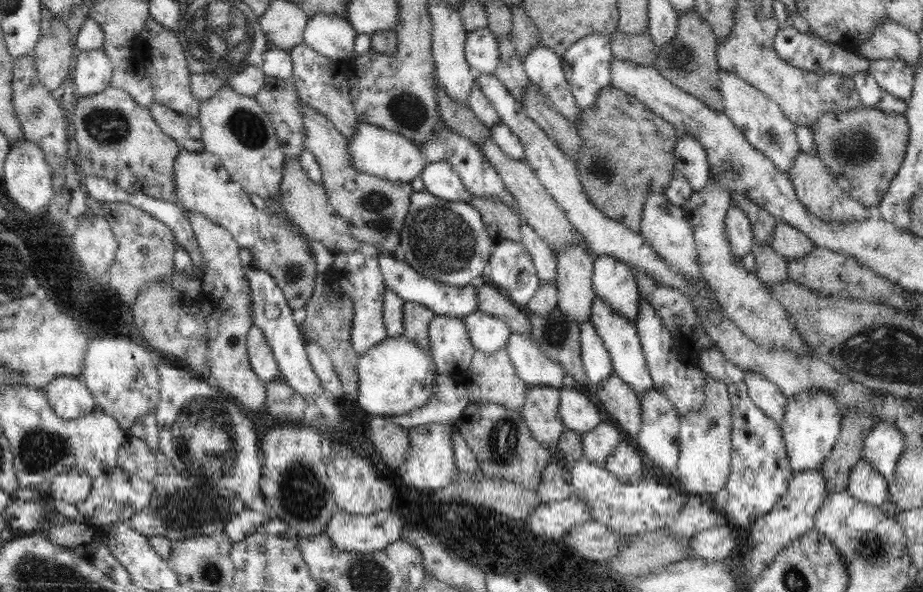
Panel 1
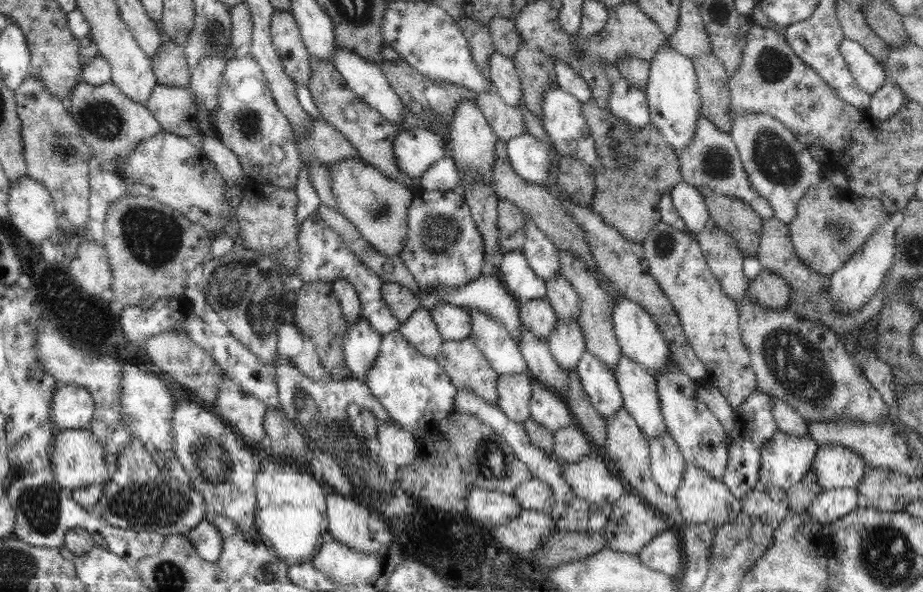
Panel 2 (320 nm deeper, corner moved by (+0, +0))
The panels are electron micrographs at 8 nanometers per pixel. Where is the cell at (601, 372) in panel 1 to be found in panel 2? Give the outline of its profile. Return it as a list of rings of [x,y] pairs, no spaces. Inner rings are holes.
[[[584,351],[575,371],[592,406],[603,419],[610,418],[623,407],[623,398],[614,372],[595,354]]]

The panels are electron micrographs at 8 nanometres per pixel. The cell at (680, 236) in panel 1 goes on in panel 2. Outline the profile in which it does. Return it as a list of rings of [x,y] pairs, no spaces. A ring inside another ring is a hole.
[[[660,221],[648,231],[647,237],[641,245],[645,252],[644,256],[650,274],[655,278],[663,293],[668,297],[670,304],[674,307],[688,344],[694,350],[696,356],[703,361],[708,379],[716,385],[716,388],[721,390],[722,396],[735,410],[748,398],[748,395],[757,390],[757,378],[751,365],[750,353],[742,343],[737,302],[722,290],[718,279],[707,265],[706,257],[696,236],[692,233],[674,228],[668,223]]]

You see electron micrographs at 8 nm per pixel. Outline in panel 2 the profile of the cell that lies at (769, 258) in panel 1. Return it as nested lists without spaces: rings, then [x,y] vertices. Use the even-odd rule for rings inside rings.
[[[763,269],[751,280],[747,296],[760,306],[782,310],[788,308],[790,304],[791,291],[789,284],[779,274]]]

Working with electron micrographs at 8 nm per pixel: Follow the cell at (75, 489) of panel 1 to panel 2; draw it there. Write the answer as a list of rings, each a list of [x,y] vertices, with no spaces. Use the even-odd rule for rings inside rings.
[[[89,428],[56,432],[50,455],[57,484],[70,491],[107,482],[117,469],[117,455],[110,454]]]

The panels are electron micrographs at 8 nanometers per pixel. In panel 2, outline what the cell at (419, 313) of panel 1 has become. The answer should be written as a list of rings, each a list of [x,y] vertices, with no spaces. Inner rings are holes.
[[[383,282],[381,293],[386,306],[402,324],[416,309],[422,308],[420,296],[405,286],[393,282]]]

